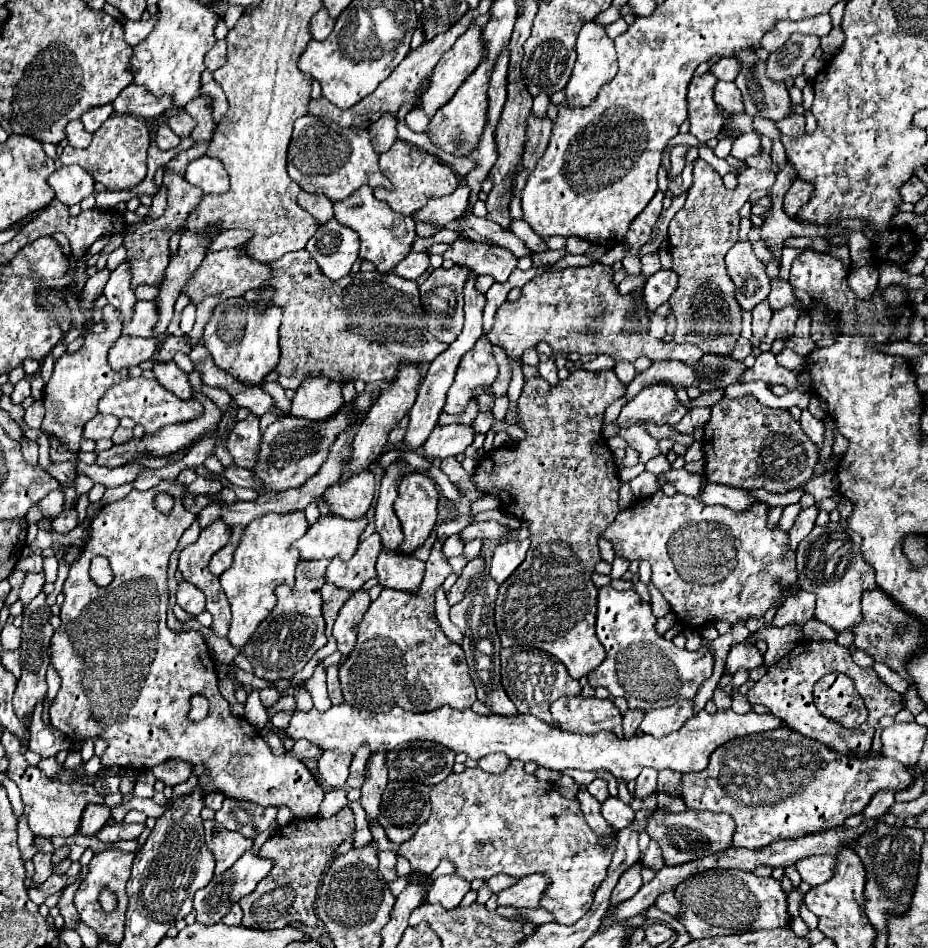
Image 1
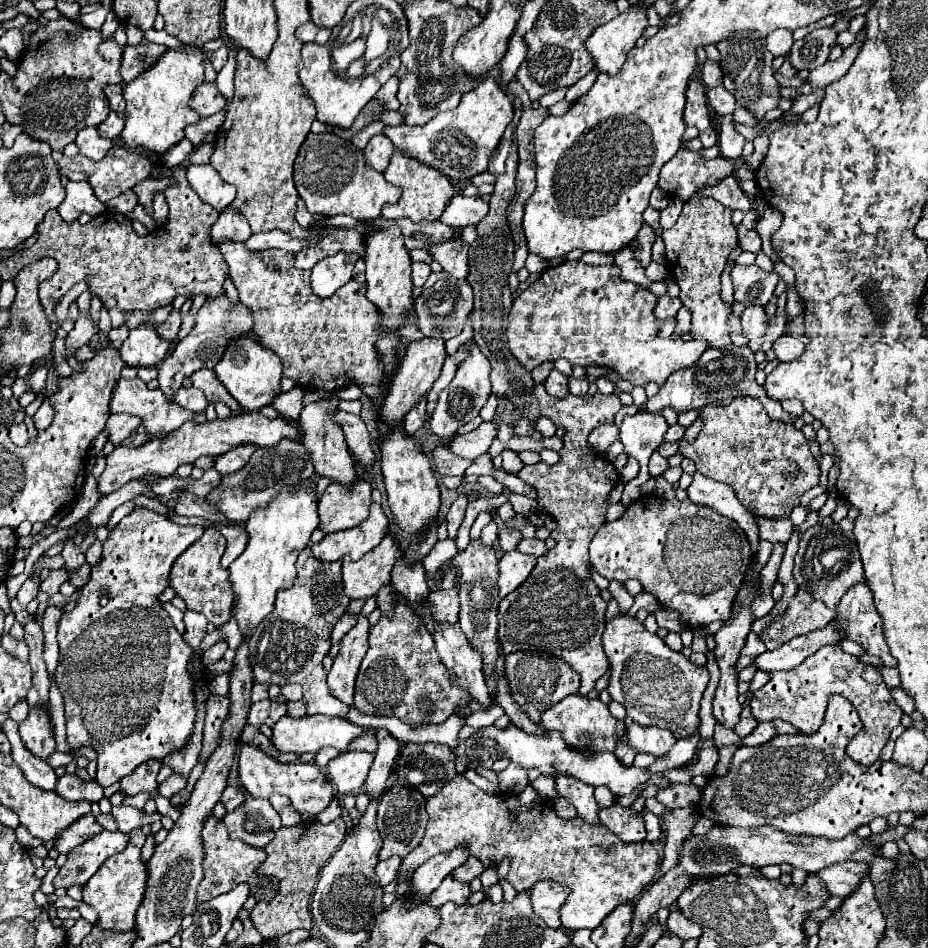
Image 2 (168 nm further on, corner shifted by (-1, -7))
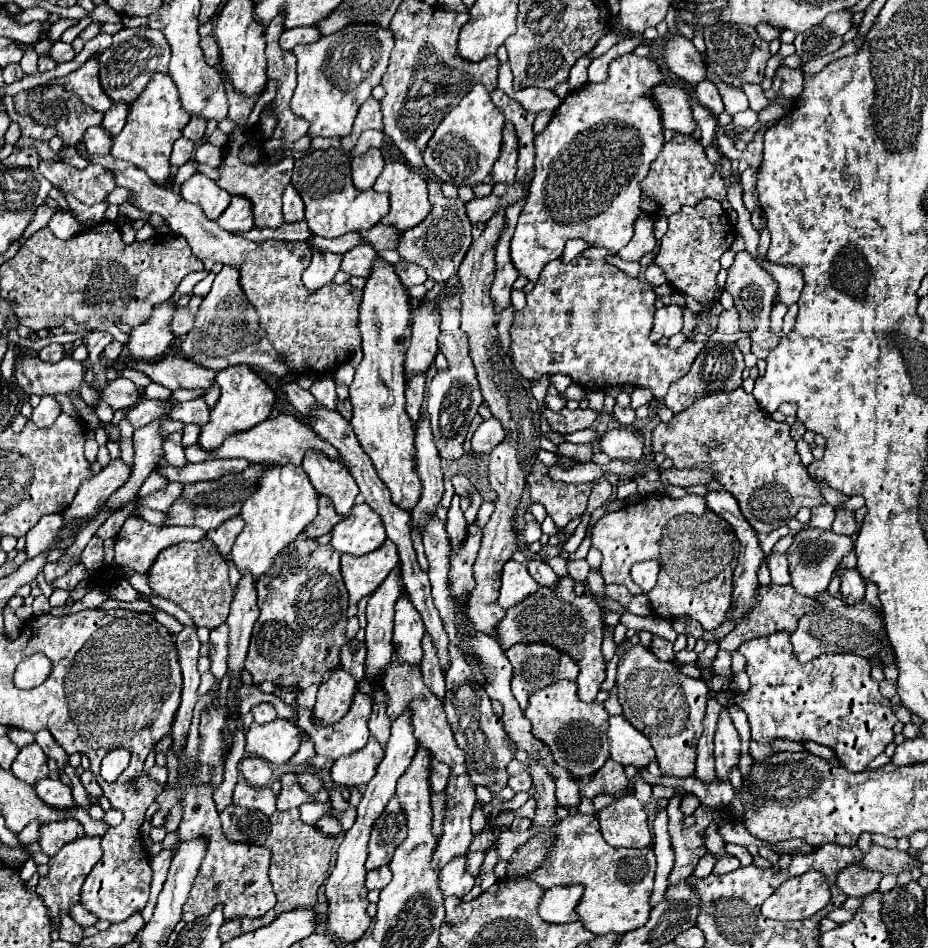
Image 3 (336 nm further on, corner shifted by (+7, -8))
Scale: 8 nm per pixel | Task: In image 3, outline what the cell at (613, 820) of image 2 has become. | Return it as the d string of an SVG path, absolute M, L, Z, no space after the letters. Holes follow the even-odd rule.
M622 796L616 804L610 804L604 810L600 810L598 822L600 822L600 832L604 840L614 848L646 848L652 842L648 816L644 812L644 806L634 796Z

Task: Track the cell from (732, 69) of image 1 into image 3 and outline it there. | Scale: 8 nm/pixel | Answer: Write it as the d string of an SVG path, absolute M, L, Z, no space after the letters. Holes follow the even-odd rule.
M671 5L665 17L670 38L666 42L666 48L662 50L662 56L666 66L678 78L688 82L690 86L696 86L706 80L706 62L702 52L698 52L690 40L680 36L675 23L676 11L676 6Z

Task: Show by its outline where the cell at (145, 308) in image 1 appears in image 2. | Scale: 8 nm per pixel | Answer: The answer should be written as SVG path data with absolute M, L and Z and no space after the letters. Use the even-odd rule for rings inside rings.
M174 309L174 311L170 313L170 319L168 319L166 323L158 325L156 329L158 329L158 335L160 335L160 337L174 341L174 339L176 339L176 335L178 335L180 325L182 325L182 317L180 317L180 313Z

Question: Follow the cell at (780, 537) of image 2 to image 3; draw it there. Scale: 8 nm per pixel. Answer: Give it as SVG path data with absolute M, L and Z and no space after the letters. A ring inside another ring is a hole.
M770 552L766 556L768 560L768 570L770 570L770 578L772 584L788 584L790 582L790 574L788 574L788 562L786 562L786 554L780 552Z

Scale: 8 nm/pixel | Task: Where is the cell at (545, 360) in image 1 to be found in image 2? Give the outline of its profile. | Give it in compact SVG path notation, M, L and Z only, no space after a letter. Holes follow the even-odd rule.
M556 369L550 373L550 377L546 379L544 385L546 385L546 391L550 393L550 397L564 399L568 395L568 377Z

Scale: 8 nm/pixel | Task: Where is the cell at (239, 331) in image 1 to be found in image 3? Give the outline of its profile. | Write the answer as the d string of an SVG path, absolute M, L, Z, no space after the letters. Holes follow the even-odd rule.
M236 364L236 366L228 366L224 370L220 370L214 380L220 386L220 400L212 408L210 422L202 426L202 432L198 438L200 446L206 450L218 448L218 444L222 444L222 440L226 436L242 432L246 428L252 428L254 424L260 424L262 420L266 420L276 402L276 394L272 392L272 388L246 364Z

